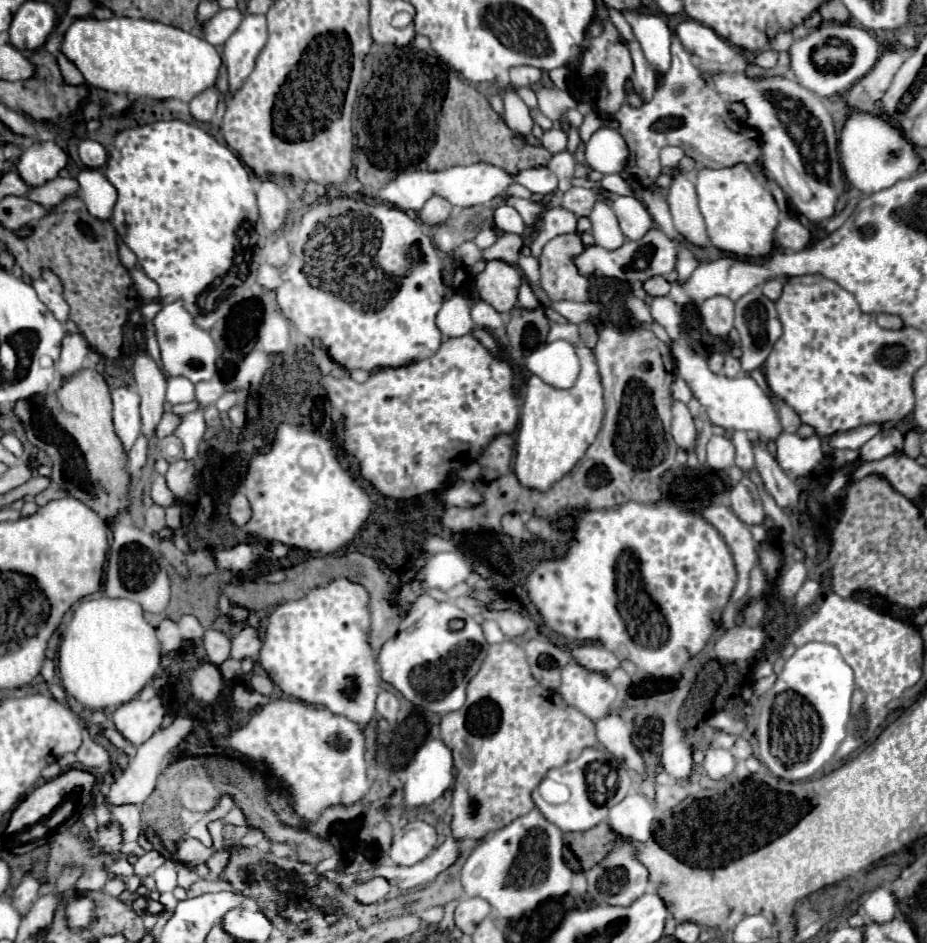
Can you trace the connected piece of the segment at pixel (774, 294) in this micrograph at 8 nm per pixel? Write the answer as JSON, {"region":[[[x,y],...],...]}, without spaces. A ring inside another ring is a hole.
{"region":[[[772,279],[772,281],[768,281],[768,283],[764,283],[764,295],[768,297],[768,299],[772,299],[772,301],[776,301],[778,297],[780,297],[780,293],[782,293],[782,281],[780,279]]]}

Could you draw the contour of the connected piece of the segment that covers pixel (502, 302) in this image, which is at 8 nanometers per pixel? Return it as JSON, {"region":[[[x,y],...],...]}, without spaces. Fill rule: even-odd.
{"region":[[[488,261],[486,269],[476,277],[476,287],[486,303],[500,313],[508,313],[516,305],[520,273],[504,261]]]}

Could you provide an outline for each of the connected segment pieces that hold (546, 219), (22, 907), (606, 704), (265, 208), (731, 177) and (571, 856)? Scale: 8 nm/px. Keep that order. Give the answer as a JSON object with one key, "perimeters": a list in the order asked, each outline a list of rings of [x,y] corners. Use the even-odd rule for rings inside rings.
{"perimeters":[[[[556,207],[556,209],[550,209],[550,211],[544,211],[542,215],[542,223],[540,223],[540,231],[536,233],[534,241],[532,241],[532,255],[538,257],[542,247],[558,237],[558,235],[564,235],[564,233],[576,233],[576,223],[578,223],[578,217],[574,213],[570,213],[568,209],[564,207]]],[[[28,875],[28,877],[24,877],[22,883],[14,889],[12,903],[14,903],[14,907],[18,909],[20,915],[26,915],[28,909],[32,907],[32,903],[38,899],[38,887],[40,887],[40,883],[38,883],[32,875]]],[[[564,667],[558,693],[568,705],[576,707],[592,721],[608,715],[616,699],[614,685],[608,677],[586,667]]],[[[262,177],[258,183],[258,209],[262,223],[276,231],[284,225],[286,213],[288,213],[288,197],[282,185],[270,177]]],[[[738,163],[738,165],[726,167],[726,169],[700,167],[696,171],[696,193],[698,193],[700,213],[704,215],[708,237],[710,237],[714,247],[718,247],[722,251],[728,251],[732,255],[738,255],[738,257],[744,257],[744,255],[764,257],[766,253],[770,253],[770,249],[774,245],[774,229],[778,225],[780,209],[778,209],[778,203],[776,203],[774,195],[762,185],[760,177],[754,175],[754,171],[746,163]]],[[[600,823],[584,833],[566,833],[564,859],[574,871],[586,871],[610,851],[612,839],[614,833],[608,829],[606,823]]]]}

